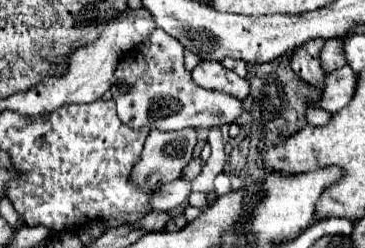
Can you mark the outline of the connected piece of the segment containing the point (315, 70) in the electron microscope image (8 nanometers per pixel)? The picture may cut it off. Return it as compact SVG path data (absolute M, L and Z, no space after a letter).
M314 38L310 42L306 42L304 46L298 46L292 52L292 70L296 70L296 74L300 78L304 78L306 82L324 88L324 78L326 72L320 66L320 46L324 46L322 38Z

